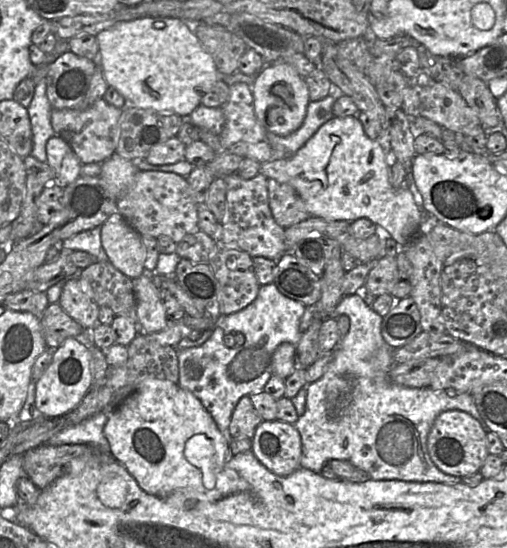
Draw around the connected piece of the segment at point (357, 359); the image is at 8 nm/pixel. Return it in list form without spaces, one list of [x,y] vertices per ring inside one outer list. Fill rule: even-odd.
[[[354,293],[349,294],[349,296],[356,295],[355,298],[347,298],[344,300],[342,304],[339,304],[339,306],[336,306],[332,317],[337,318],[338,316],[345,314],[350,318],[350,328],[348,333],[342,337],[339,344],[335,348],[333,352],[333,357],[331,361],[328,363],[328,365],[325,368],[325,371],[323,375],[316,381],[312,383],[306,383],[296,394],[295,397],[291,398],[291,401],[293,402],[297,414],[299,415],[298,420],[294,423],[295,428],[299,431],[301,435],[302,440],[302,455],[300,459],[300,466],[302,468],[312,470],[315,473],[320,473],[323,467],[331,460],[344,460],[349,461],[352,463],[355,467],[358,469],[364,471],[369,476],[369,479],[371,480],[400,480],[400,481],[412,481],[412,482],[435,482],[435,483],[442,483],[442,484],[457,484],[461,483],[461,478],[454,477],[448,474],[443,473],[440,471],[435,464],[430,459],[430,456],[428,454],[428,448],[427,448],[427,437],[429,434],[429,431],[433,425],[434,420],[436,417],[447,410],[461,410],[469,413],[471,416],[473,416],[482,426],[485,433],[489,433],[489,427],[487,426],[486,422],[482,418],[480,412],[478,411],[478,408],[476,406],[476,403],[474,401],[474,398],[472,394],[469,393],[463,393],[463,392],[456,392],[454,390],[434,390],[429,387],[422,387],[422,388],[413,388],[413,387],[407,387],[403,385],[399,385],[394,383],[390,379],[390,370],[395,365],[394,359],[393,359],[393,351],[394,349],[391,347],[383,338],[381,333],[381,325],[383,317],[380,316],[377,312],[373,310],[373,308],[364,301],[364,299],[361,296],[361,293]],[[336,376],[353,376],[356,378],[356,382],[354,386],[352,387],[352,394],[351,394],[351,402],[349,405],[345,408],[345,411],[340,414],[337,417],[332,416],[332,411],[327,410],[326,408],[326,392],[327,387],[330,385],[330,380],[332,380]]]

